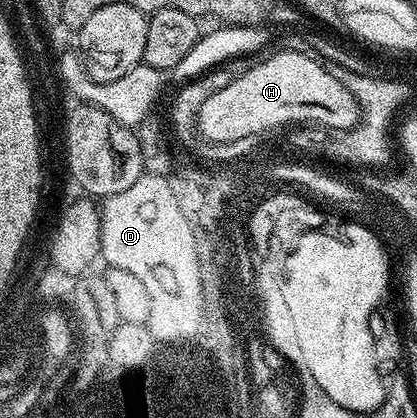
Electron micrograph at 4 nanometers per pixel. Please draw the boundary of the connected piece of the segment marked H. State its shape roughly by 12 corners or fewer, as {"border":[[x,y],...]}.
{"border":[[275,51],[207,98],[202,139],[294,120],[352,132],[361,106],[312,54]]}

